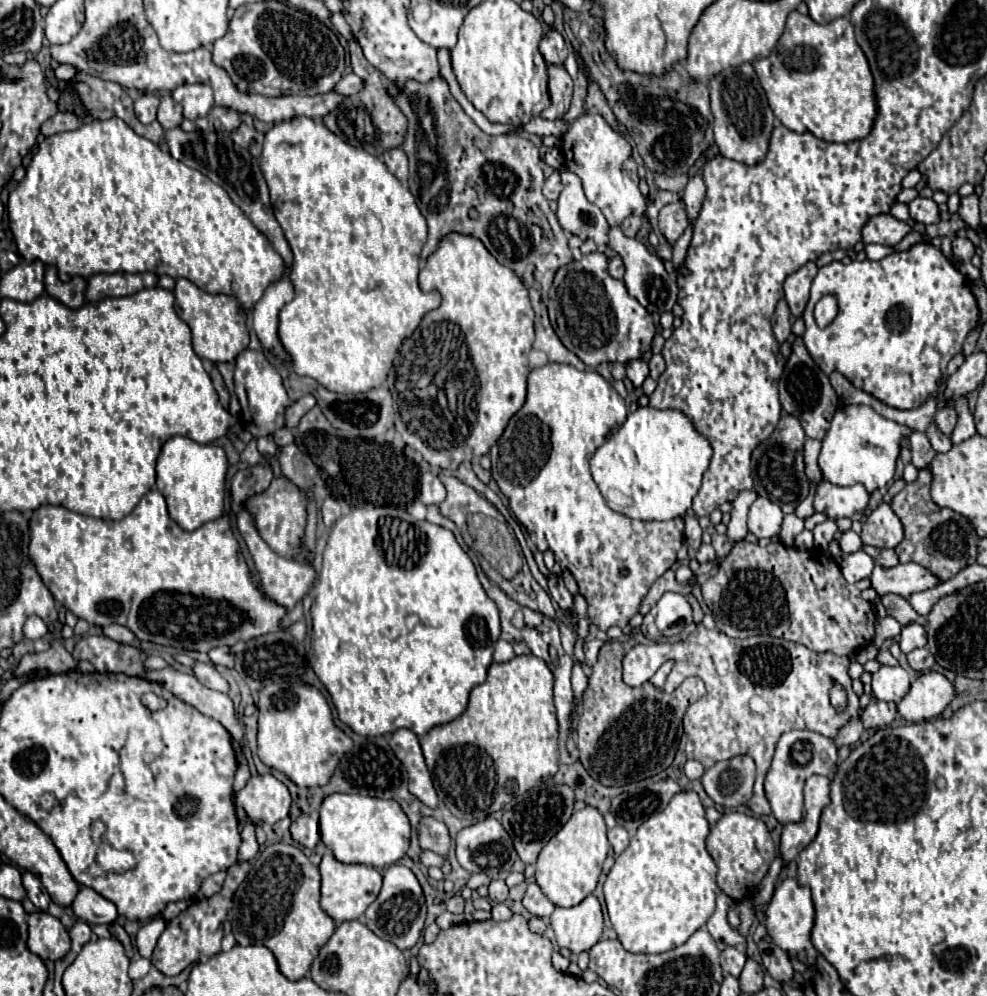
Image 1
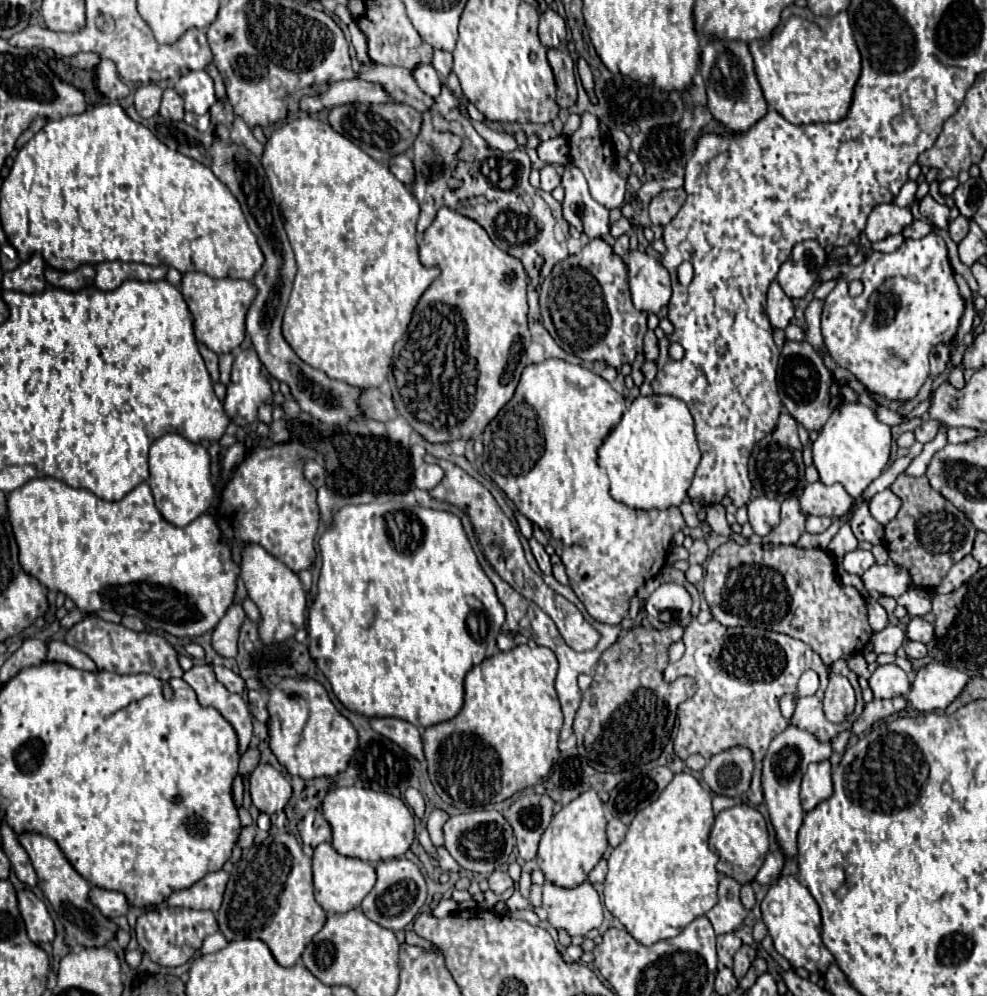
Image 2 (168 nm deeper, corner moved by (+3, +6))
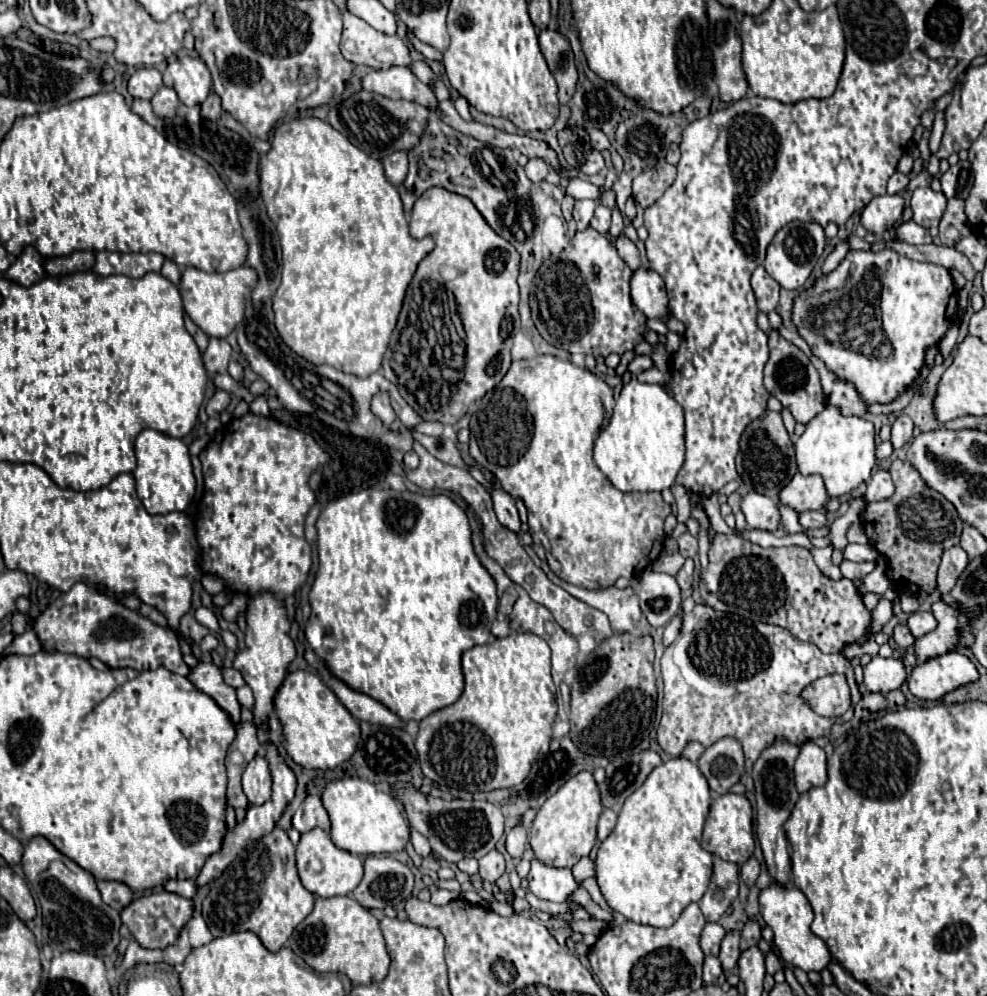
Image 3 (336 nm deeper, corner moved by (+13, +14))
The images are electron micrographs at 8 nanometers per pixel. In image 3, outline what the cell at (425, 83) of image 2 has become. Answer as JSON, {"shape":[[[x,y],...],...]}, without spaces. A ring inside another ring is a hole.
{"shape":[[[343,12],[343,42],[341,54],[353,64],[365,64],[371,68],[391,68],[413,64],[409,46],[401,38],[387,36],[371,28],[365,20]]]}

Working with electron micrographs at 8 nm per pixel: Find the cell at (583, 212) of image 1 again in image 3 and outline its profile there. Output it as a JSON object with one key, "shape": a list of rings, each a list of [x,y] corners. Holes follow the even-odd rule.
{"shape":[[[575,200],[573,218],[577,222],[577,230],[585,230],[589,226],[595,208],[597,208],[597,202],[593,202],[593,200]]]}

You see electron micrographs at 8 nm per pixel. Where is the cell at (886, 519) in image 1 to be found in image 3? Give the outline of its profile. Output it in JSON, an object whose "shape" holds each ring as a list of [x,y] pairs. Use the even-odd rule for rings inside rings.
{"shape":[[[879,470],[871,476],[871,480],[867,482],[867,490],[865,490],[865,502],[879,502],[879,500],[887,500],[891,494],[895,492],[895,486],[891,482],[891,476],[887,470]]]}

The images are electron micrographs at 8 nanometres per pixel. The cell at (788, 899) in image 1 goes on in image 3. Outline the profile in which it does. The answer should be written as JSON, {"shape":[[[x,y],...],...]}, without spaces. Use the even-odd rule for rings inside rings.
{"shape":[[[771,882],[759,894],[759,908],[761,908],[763,920],[773,930],[773,942],[775,942],[775,946],[779,950],[779,956],[787,964],[797,966],[797,968],[801,968],[805,972],[809,972],[809,970],[819,972],[829,964],[831,954],[829,954],[827,944],[809,930],[811,920],[813,920],[813,910],[811,910],[809,900],[805,898],[805,894],[799,888],[795,888],[793,884]]]}

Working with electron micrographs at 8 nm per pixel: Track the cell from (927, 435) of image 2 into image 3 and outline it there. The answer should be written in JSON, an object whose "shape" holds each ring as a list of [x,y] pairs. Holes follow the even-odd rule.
{"shape":[[[901,414],[893,428],[891,428],[891,442],[893,442],[893,448],[901,448],[905,442],[909,442],[913,438],[913,420],[905,414]]]}

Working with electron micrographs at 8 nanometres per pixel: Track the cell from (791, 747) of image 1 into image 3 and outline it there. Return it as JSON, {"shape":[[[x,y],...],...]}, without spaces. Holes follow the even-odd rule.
{"shape":[[[775,738],[775,742],[761,752],[761,756],[757,758],[757,762],[753,766],[755,798],[757,798],[757,838],[759,838],[759,844],[763,848],[763,856],[765,856],[765,862],[767,862],[771,878],[777,880],[777,882],[781,882],[781,884],[787,884],[789,882],[789,874],[791,874],[791,860],[789,860],[789,852],[787,852],[787,838],[783,836],[783,822],[789,818],[791,808],[799,800],[799,794],[797,794],[795,784],[791,780],[791,776],[793,776],[793,764],[795,764],[797,754],[799,754],[799,746],[797,744],[791,744],[785,738]]]}

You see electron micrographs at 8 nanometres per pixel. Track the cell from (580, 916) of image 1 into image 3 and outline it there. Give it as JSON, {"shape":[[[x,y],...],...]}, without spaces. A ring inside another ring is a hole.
{"shape":[[[531,860],[531,872],[527,880],[529,880],[529,890],[537,898],[551,900],[551,902],[567,902],[571,906],[573,920],[589,918],[585,908],[571,900],[571,894],[579,888],[571,868],[549,868],[539,860]]]}

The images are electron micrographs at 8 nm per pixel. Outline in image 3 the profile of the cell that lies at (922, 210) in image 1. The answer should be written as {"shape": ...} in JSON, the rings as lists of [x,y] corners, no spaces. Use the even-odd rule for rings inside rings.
{"shape":[[[917,188],[911,198],[913,220],[925,228],[935,228],[945,210],[945,196],[943,192],[933,192],[931,188]]]}

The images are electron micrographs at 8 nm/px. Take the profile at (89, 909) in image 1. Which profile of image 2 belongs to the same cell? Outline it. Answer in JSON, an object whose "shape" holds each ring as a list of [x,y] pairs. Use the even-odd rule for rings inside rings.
{"shape":[[[93,888],[93,890],[91,890],[91,902],[93,902],[107,918],[125,916],[127,910],[129,910],[129,902],[127,902],[125,894],[113,892],[113,890]]]}

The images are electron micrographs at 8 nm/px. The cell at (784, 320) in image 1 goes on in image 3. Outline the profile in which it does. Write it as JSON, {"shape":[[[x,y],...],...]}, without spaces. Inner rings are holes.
{"shape":[[[759,266],[753,276],[751,276],[751,288],[755,292],[755,298],[757,298],[757,306],[761,312],[769,314],[777,308],[779,304],[779,290],[781,286],[765,272],[763,266]]]}

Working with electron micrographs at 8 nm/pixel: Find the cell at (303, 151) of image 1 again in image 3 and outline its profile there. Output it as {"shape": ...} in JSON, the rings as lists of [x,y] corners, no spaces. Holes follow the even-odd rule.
{"shape":[[[295,118],[291,122],[283,122],[281,126],[275,128],[273,140],[271,140],[271,150],[261,156],[259,162],[259,190],[261,190],[261,200],[265,198],[265,208],[271,220],[277,224],[279,238],[281,238],[281,248],[283,248],[283,280],[281,286],[277,288],[277,294],[273,296],[273,312],[275,312],[275,328],[283,342],[299,356],[313,364],[327,364],[333,366],[345,374],[355,374],[359,378],[369,376],[373,372],[379,372],[383,354],[389,344],[389,336],[395,328],[397,316],[401,312],[401,304],[405,298],[405,290],[419,266],[419,262],[433,250],[433,240],[423,238],[415,240],[409,236],[407,220],[403,214],[403,202],[399,198],[397,188],[385,178],[383,164],[371,156],[367,156],[363,150],[355,148],[343,134],[339,134],[329,122],[323,122],[319,118]]]}

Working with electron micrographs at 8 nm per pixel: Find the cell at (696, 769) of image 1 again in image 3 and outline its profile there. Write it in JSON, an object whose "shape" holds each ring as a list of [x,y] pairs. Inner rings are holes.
{"shape":[[[689,742],[687,746],[685,746],[685,750],[683,750],[683,758],[687,758],[687,760],[691,760],[691,762],[697,762],[699,760],[699,756],[703,754],[703,746],[699,744],[699,742]]]}

